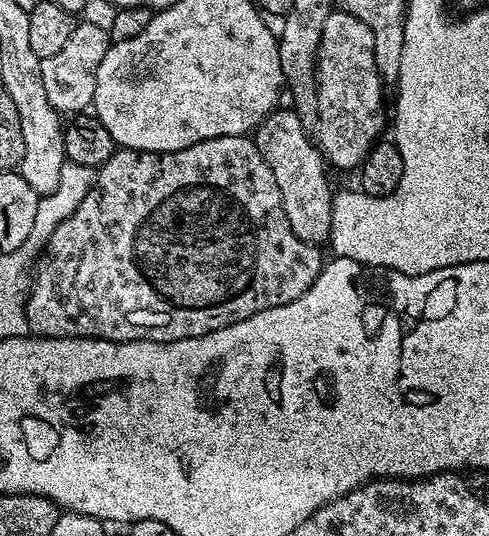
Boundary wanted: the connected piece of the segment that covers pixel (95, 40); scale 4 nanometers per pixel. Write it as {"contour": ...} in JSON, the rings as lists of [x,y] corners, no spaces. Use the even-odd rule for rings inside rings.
{"contour":[[[79,21],[72,36],[68,36],[64,43],[64,48],[60,48],[56,56],[41,59],[44,93],[48,96],[48,104],[52,104],[52,108],[57,110],[59,115],[73,116],[93,107],[96,68],[100,68],[100,60],[104,60],[111,44],[109,33],[104,28],[96,28],[93,24]]]}

